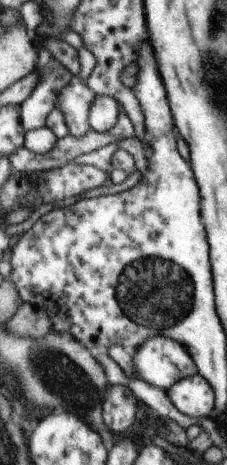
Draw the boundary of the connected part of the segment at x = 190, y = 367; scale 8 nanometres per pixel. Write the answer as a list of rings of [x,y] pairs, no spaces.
[[[153,338],[131,356],[139,380],[145,380],[165,392],[181,380],[201,374],[191,352],[171,338]]]

